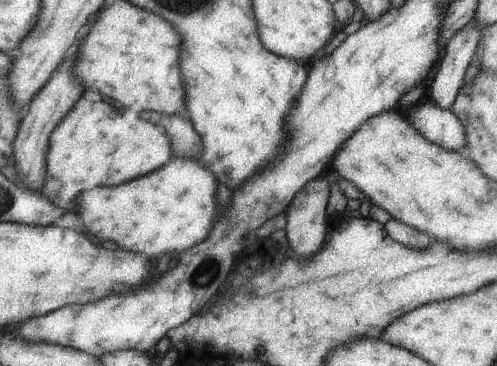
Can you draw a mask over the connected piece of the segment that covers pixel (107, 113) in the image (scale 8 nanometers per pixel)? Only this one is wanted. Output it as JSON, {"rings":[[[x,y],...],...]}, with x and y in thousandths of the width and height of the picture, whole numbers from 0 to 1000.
{"rings":[[[163,262],[101,361],[93,486],[80,527],[129,579],[147,579],[153,530],[193,508],[252,500],[330,454],[342,434],[342,385],[326,350],[213,273],[187,279]]]}

